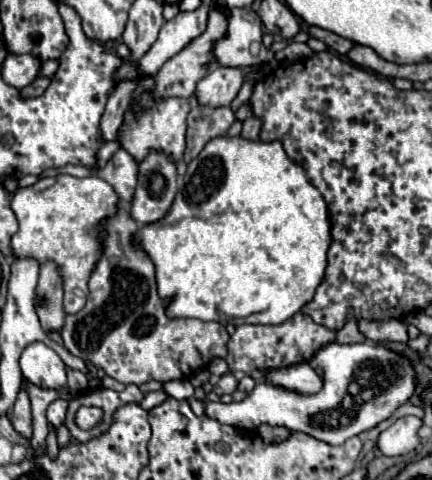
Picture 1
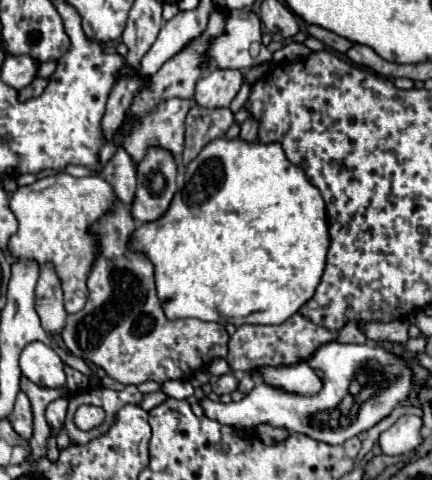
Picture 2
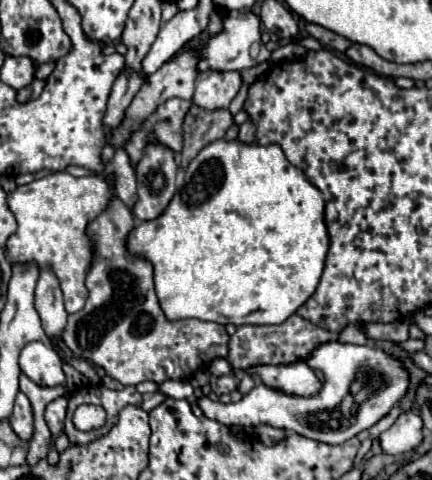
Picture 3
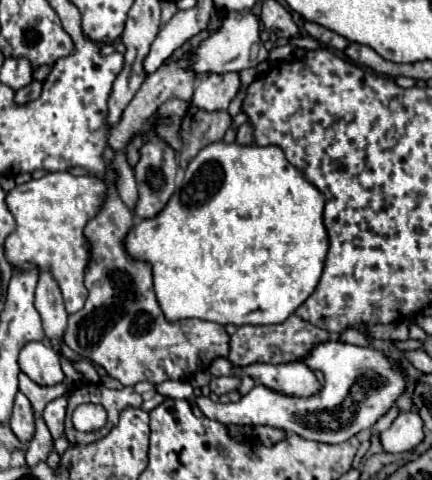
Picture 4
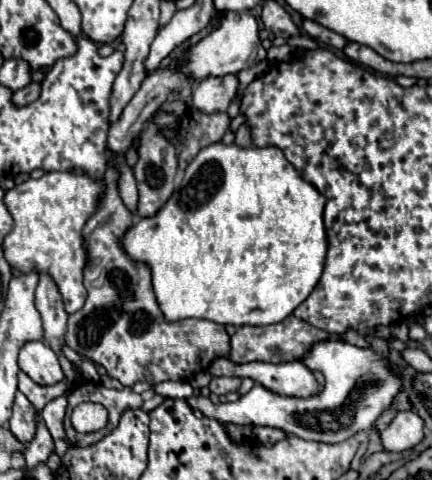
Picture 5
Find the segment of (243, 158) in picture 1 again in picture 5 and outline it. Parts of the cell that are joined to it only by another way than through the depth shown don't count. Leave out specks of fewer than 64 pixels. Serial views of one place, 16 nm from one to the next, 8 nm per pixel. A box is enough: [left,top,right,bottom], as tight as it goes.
[122,142,328,326]

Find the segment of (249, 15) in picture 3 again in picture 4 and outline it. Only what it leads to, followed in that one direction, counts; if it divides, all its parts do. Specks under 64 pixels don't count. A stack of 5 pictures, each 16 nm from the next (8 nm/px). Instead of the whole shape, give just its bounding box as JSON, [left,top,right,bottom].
[192,12,268,76]

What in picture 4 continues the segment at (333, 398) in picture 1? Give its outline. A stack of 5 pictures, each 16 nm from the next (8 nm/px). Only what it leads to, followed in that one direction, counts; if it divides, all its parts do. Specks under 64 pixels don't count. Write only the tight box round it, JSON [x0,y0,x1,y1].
[190,340,406,444]

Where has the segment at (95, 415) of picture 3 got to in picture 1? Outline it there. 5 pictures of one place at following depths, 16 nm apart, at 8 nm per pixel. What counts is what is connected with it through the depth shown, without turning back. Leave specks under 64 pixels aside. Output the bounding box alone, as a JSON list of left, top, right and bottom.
[76,406,102,430]

